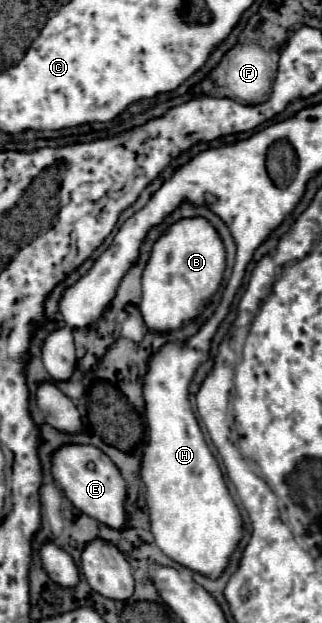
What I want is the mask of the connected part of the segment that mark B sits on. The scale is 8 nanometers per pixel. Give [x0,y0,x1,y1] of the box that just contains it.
[141,217,225,333]

